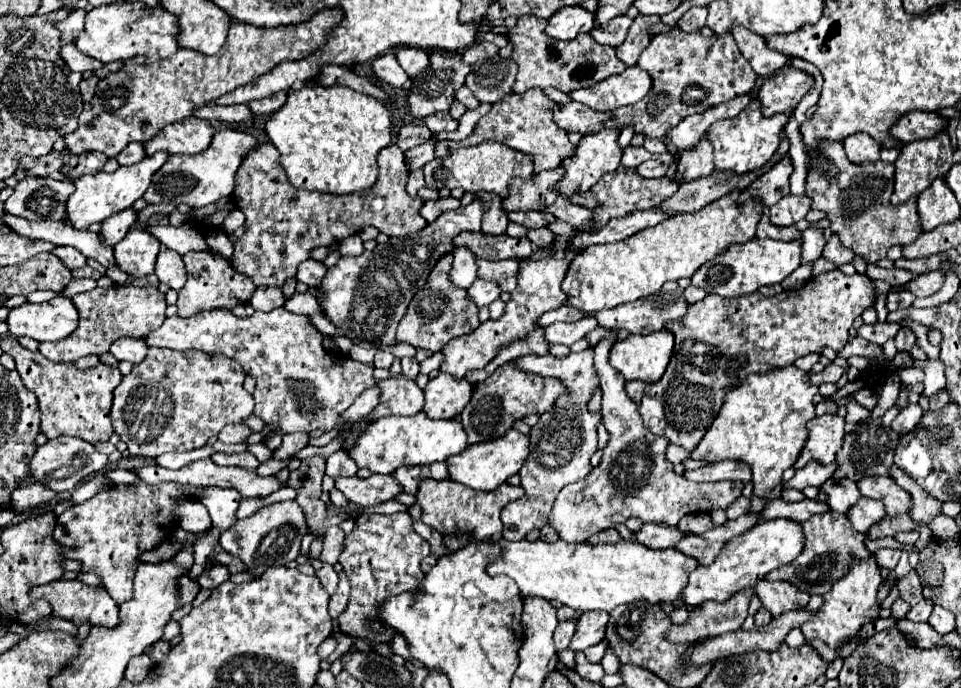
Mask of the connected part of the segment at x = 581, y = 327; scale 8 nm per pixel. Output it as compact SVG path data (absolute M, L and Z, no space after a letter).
M587 315L585 319L575 321L575 323L553 323L545 327L545 341L549 345L555 345L555 343L573 345L577 339L581 339L595 327L597 327L597 321L593 319L593 315Z

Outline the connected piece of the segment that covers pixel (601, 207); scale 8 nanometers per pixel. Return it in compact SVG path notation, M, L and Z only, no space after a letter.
M619 165L617 171L601 177L601 181L597 181L589 191L575 195L571 201L591 209L593 215L597 215L597 223L593 223L593 227L601 227L601 223L607 223L613 217L625 217L639 209L653 209L665 199L669 199L675 191L677 191L677 183L673 179L667 177L645 179L635 169L625 169L623 165Z

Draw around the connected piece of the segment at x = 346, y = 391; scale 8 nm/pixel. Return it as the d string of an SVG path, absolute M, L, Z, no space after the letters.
M285 307L281 309L273 309L271 313L261 313L255 311L251 317L239 319L235 317L229 309L211 309L211 311L201 311L193 317L167 317L163 327L157 331L151 331L149 335L143 337L143 341L149 347L171 347L171 349L199 349L205 353L221 353L229 359L235 359L243 371L253 377L257 381L257 389L253 393L255 399L255 415L261 417L269 429L281 429L283 433L295 433L295 431L303 431L303 433L311 433L315 429L321 431L333 431L339 423L339 417L343 415L343 411L347 407L353 405L353 401L369 387L379 387L381 395L379 395L379 403L377 407L361 421L355 423L347 423L339 433L337 439L341 439L341 449L349 451L355 447L359 435L365 431L365 427L369 423L373 423L379 417L387 417L387 415L415 415L423 409L425 405L425 395L423 389L417 387L415 381L407 379L407 377L399 377L399 379L375 379L373 377L373 367L365 365L365 363L357 363L349 357L341 357L341 355L333 355L327 353L323 349L323 335L311 325L307 315L295 315L291 311L287 311Z

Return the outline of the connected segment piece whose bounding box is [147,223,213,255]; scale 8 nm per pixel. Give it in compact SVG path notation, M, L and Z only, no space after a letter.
M185 223L181 227L147 227L151 231L153 237L157 237L167 249L177 251L179 255L185 255L187 251L213 251L211 247L207 247L205 239L203 239L203 231L193 225L193 223Z

